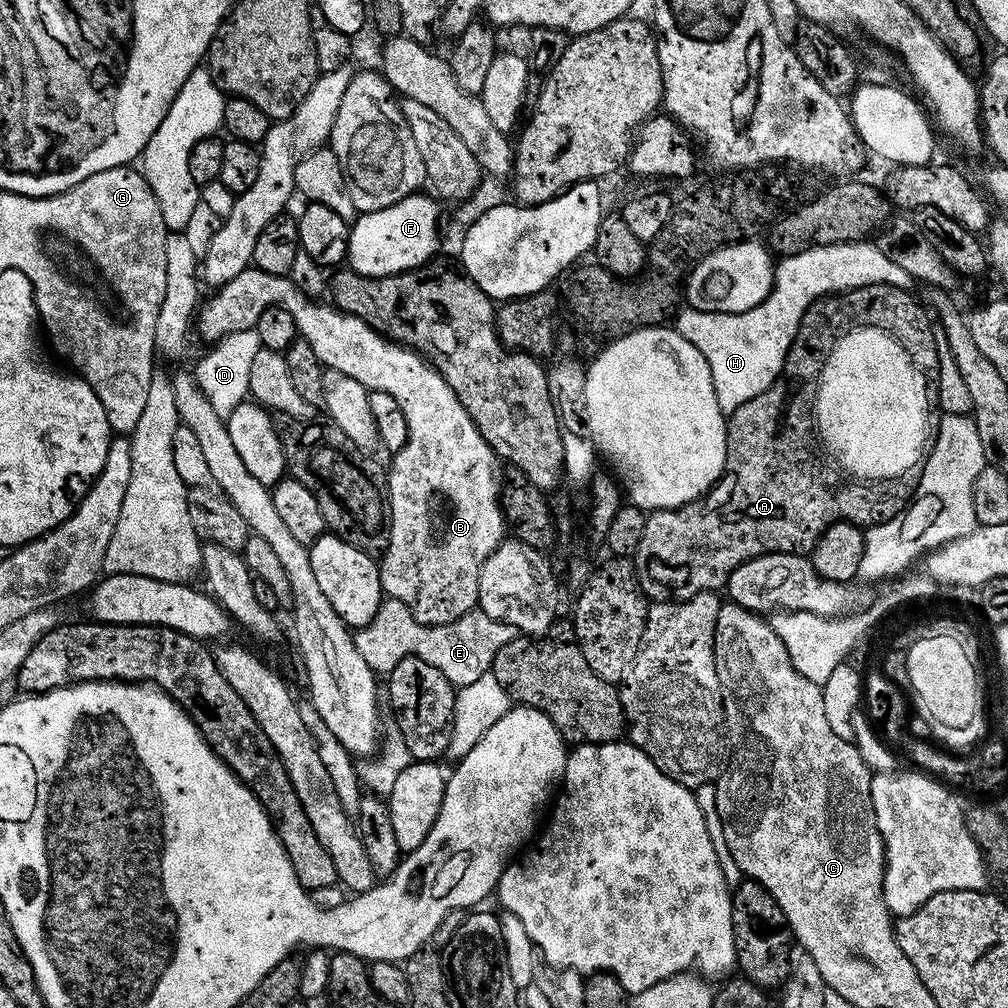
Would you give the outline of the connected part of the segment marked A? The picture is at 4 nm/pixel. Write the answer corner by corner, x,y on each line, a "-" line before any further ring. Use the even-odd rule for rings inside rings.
862,285
839,294
826,295
809,306
786,354
780,378
757,397
743,402
727,417
724,475
704,493
702,499
691,500
689,504
677,508
657,508
647,513
642,538
634,553
634,563
640,588
649,601
683,601
694,598
699,592
716,592
727,585
728,576
742,566
742,562
771,552
807,557
830,526
855,524
867,530
875,524
897,519
898,514
912,503
914,484
908,478
873,480
870,486
858,486
862,488
835,488
836,480
828,469
829,461
820,452
821,457
816,453
818,444
814,439
813,415
816,384
823,364
830,357
836,340
854,328
876,327
888,332
905,348
906,354
925,376
938,376
938,332
925,305
911,294
909,289
896,285

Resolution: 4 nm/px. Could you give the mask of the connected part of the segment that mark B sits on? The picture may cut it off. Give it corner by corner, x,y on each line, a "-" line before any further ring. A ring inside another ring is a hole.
250,266
213,292
216,293
199,305
194,316
195,331
200,331
202,339
217,342
232,332
255,329
262,310
279,306
294,318
297,333
310,342
310,346
314,346
314,354
318,354
325,369
346,374
354,378
354,382
362,382
369,392
385,392
398,402
406,418
408,440
391,457
392,469
388,472
386,483
390,513
388,548
378,564
383,595
405,604
412,617
423,624
449,624
473,611
479,598
479,574
483,563
506,539
504,510
498,499
502,492
502,480
496,477
496,453
486,438
482,438
478,426
474,426
470,414
466,414
462,402
458,402
454,390
450,390
442,374
420,353
381,336
362,318
341,312
331,303
320,304
324,302
305,296
287,276
266,274

